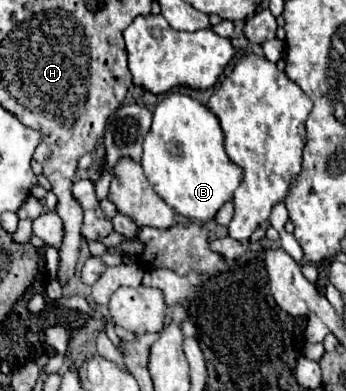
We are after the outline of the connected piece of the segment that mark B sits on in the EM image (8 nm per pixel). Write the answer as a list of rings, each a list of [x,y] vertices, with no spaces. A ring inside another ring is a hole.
[[[168,93],[156,105],[140,165],[154,191],[176,213],[200,223],[212,219],[242,183],[240,167],[230,163],[224,151],[224,137],[216,115],[200,101],[182,93]]]

